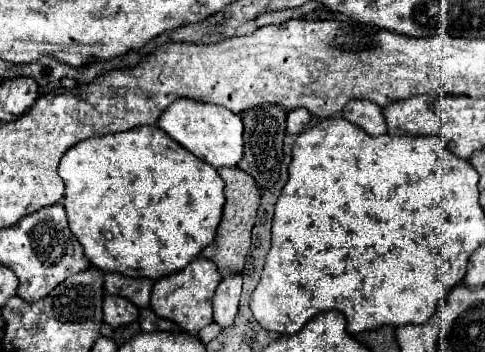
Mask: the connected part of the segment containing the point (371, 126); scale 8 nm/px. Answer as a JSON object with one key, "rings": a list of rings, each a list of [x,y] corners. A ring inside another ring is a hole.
{"rings":[[[353,98],[343,108],[341,116],[347,118],[349,122],[357,124],[359,128],[363,128],[371,136],[379,136],[379,134],[385,134],[387,132],[383,110],[375,102]]]}

